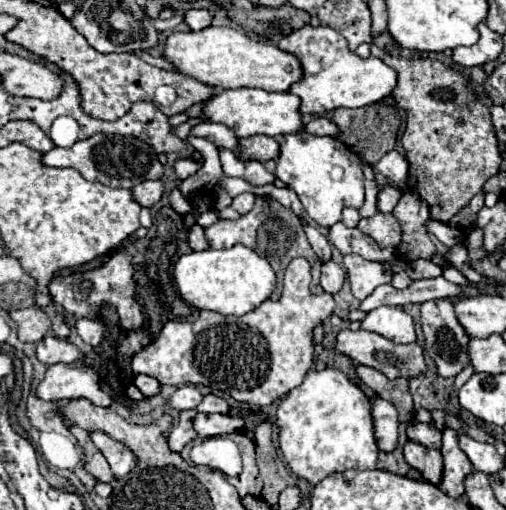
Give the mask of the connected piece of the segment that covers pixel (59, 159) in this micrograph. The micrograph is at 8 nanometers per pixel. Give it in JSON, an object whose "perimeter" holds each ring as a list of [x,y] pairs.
{"perimeter":[[[97,133],[89,139],[77,141],[69,149],[55,147],[43,155],[43,163],[49,167],[73,167],[77,169],[87,181],[99,181],[107,187],[125,187],[131,189],[145,179],[151,179],[151,169],[163,169],[157,159],[157,153],[151,145],[135,139],[135,137],[121,137],[121,135],[103,135]]]}

